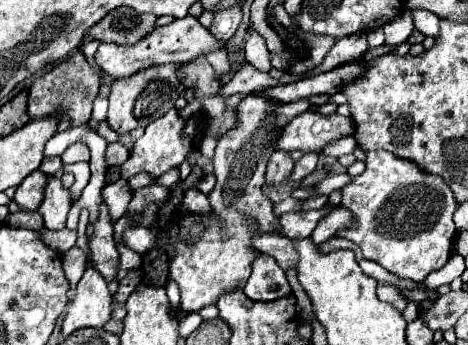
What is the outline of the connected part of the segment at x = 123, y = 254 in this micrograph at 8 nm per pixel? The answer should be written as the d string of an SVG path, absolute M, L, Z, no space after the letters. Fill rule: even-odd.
M118 245L120 251L120 269L128 271L128 269L140 269L140 255L136 251L132 251L126 245Z

